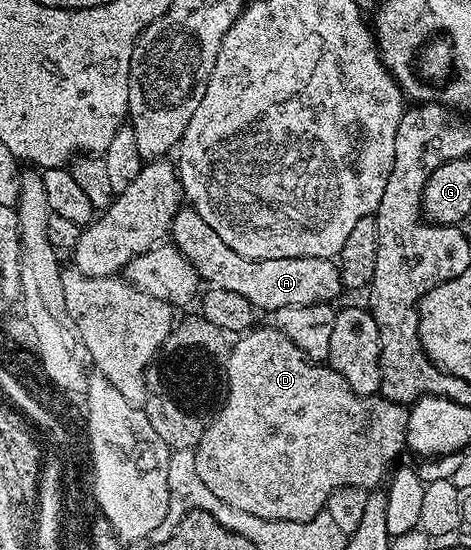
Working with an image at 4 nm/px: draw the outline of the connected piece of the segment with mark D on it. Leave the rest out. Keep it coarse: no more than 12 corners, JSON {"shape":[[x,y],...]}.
{"shape":[[272,326],[232,341],[204,485],[305,523],[371,490],[380,394]]}

